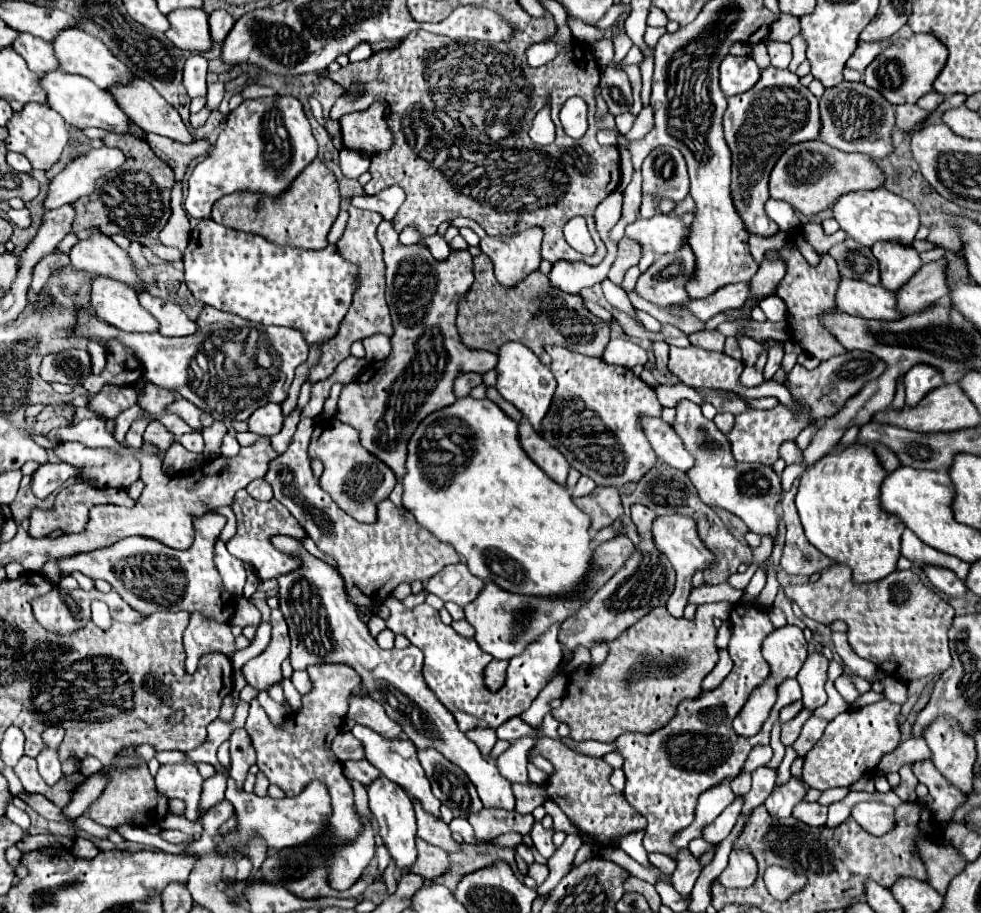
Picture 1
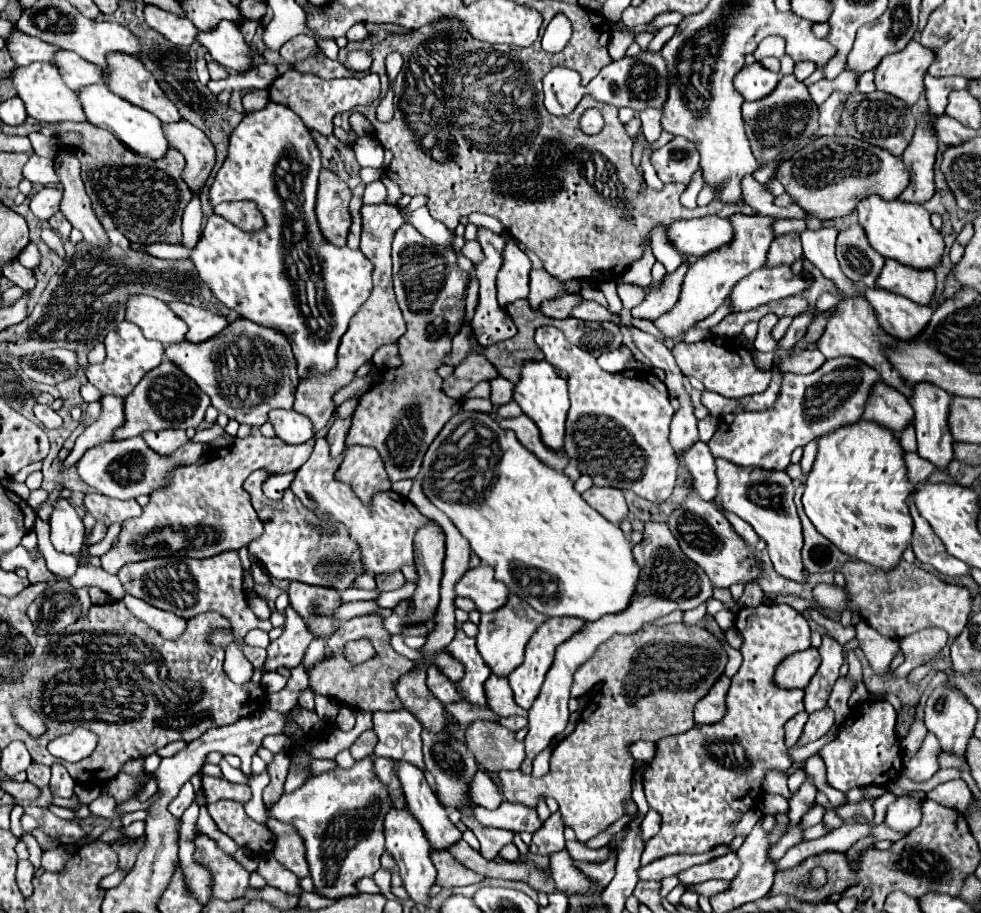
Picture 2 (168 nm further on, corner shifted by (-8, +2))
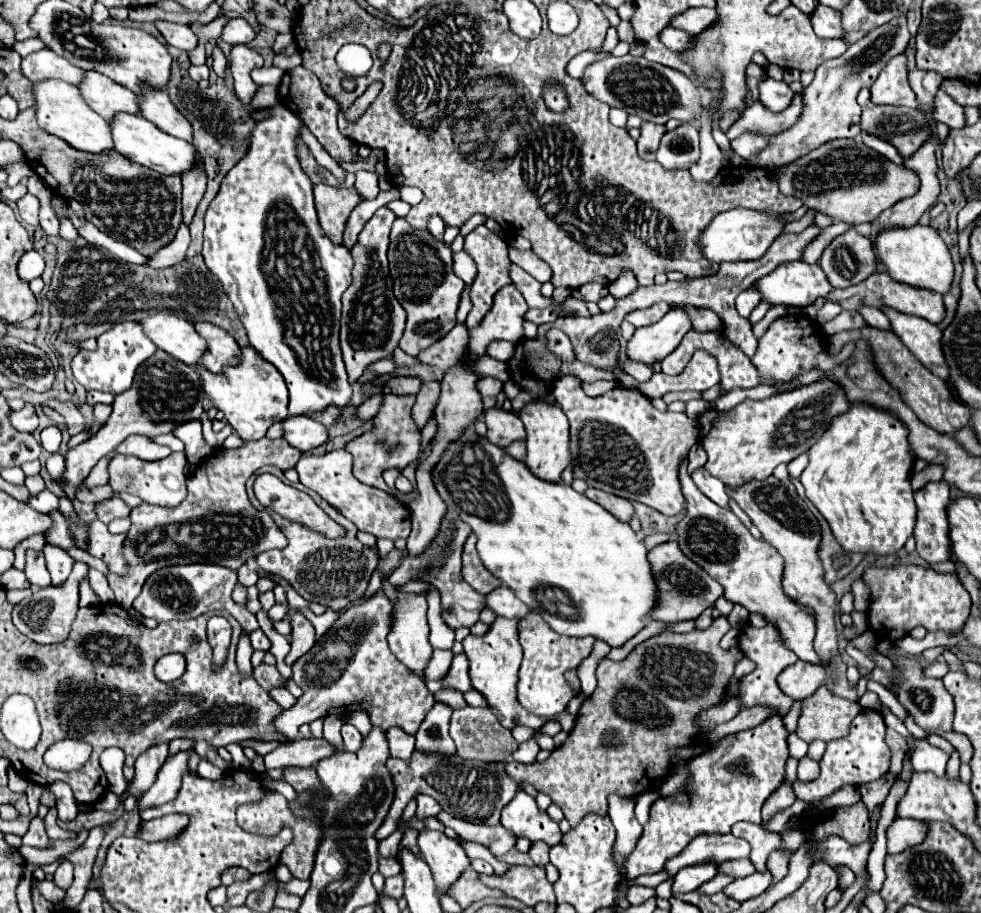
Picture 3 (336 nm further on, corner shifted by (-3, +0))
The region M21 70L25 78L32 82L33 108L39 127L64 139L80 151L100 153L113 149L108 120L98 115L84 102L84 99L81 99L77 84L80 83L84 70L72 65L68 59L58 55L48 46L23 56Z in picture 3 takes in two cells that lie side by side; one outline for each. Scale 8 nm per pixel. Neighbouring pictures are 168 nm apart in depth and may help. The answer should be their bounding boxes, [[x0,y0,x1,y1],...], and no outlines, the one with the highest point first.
[[21,46,84,85],[32,79,113,153]]

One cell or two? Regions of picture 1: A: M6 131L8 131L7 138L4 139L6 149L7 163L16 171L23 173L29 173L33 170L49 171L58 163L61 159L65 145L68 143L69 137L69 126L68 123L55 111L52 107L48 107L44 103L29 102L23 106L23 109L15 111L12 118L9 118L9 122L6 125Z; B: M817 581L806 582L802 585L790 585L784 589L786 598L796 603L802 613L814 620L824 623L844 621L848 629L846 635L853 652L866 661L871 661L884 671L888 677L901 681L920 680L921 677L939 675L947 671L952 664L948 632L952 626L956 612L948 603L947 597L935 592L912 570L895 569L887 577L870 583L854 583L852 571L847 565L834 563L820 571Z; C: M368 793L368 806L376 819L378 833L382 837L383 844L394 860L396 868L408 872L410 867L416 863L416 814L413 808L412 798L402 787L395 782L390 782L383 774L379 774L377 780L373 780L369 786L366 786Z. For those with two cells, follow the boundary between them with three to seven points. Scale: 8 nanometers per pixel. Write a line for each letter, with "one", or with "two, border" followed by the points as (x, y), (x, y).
A: two, border (8, 151), (19, 151), (29, 161), (32, 168)
B: one
C: one

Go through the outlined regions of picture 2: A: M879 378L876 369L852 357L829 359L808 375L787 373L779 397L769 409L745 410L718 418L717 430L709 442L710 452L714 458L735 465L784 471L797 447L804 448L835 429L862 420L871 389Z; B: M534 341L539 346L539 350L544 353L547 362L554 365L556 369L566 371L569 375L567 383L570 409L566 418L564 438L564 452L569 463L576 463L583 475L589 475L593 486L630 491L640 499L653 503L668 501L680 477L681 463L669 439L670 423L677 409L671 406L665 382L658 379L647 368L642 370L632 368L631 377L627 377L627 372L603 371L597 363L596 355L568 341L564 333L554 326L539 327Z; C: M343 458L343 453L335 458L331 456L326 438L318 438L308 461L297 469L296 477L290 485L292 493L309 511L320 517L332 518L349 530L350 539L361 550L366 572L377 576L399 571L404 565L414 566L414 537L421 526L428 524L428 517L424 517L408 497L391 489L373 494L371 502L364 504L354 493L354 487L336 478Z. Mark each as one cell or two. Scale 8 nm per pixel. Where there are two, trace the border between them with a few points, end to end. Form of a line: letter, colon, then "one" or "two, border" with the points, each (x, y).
A: one
B: one
C: one

